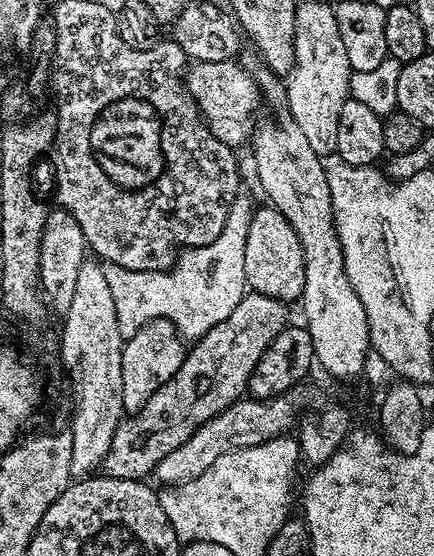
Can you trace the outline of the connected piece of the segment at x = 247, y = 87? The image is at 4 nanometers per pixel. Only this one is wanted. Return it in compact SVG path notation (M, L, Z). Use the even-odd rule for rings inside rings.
M235 59L192 62L185 72L185 86L195 99L207 127L225 146L239 149L256 130L255 114L259 111L261 92L254 74L250 75Z

